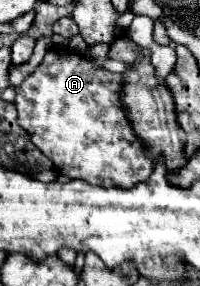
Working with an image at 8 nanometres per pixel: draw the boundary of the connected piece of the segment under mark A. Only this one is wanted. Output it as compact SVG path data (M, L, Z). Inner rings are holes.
M48 51L38 69L16 87L18 125L52 159L58 173L98 187L130 189L150 177L154 163L146 159L144 145L134 139L120 105L120 81L118 73L98 67L78 53Z

